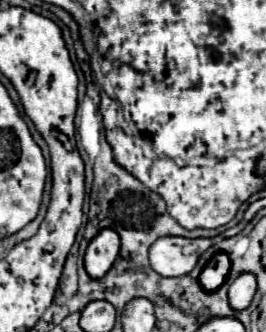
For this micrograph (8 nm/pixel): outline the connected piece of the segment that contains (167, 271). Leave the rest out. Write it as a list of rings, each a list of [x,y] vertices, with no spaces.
[[[159,237],[149,247],[151,269],[161,277],[181,277],[187,275],[199,255],[207,251],[217,237],[213,239],[187,239],[187,237]]]

